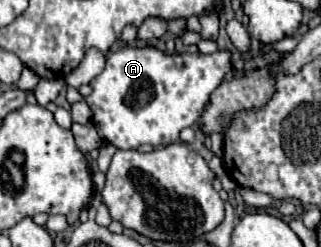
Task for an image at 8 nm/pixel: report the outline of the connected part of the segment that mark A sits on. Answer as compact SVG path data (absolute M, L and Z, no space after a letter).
M125 46L117 52L111 52L107 56L105 70L91 80L93 92L85 98L93 112L93 124L99 132L99 136L123 150L135 150L141 144L151 144L155 148L167 146L179 140L179 132L187 126L193 126L201 112L205 110L211 92L221 84L225 72L231 70L231 54L229 52L215 52L211 56L203 54L163 54L161 50L153 46L143 48L131 48Z

